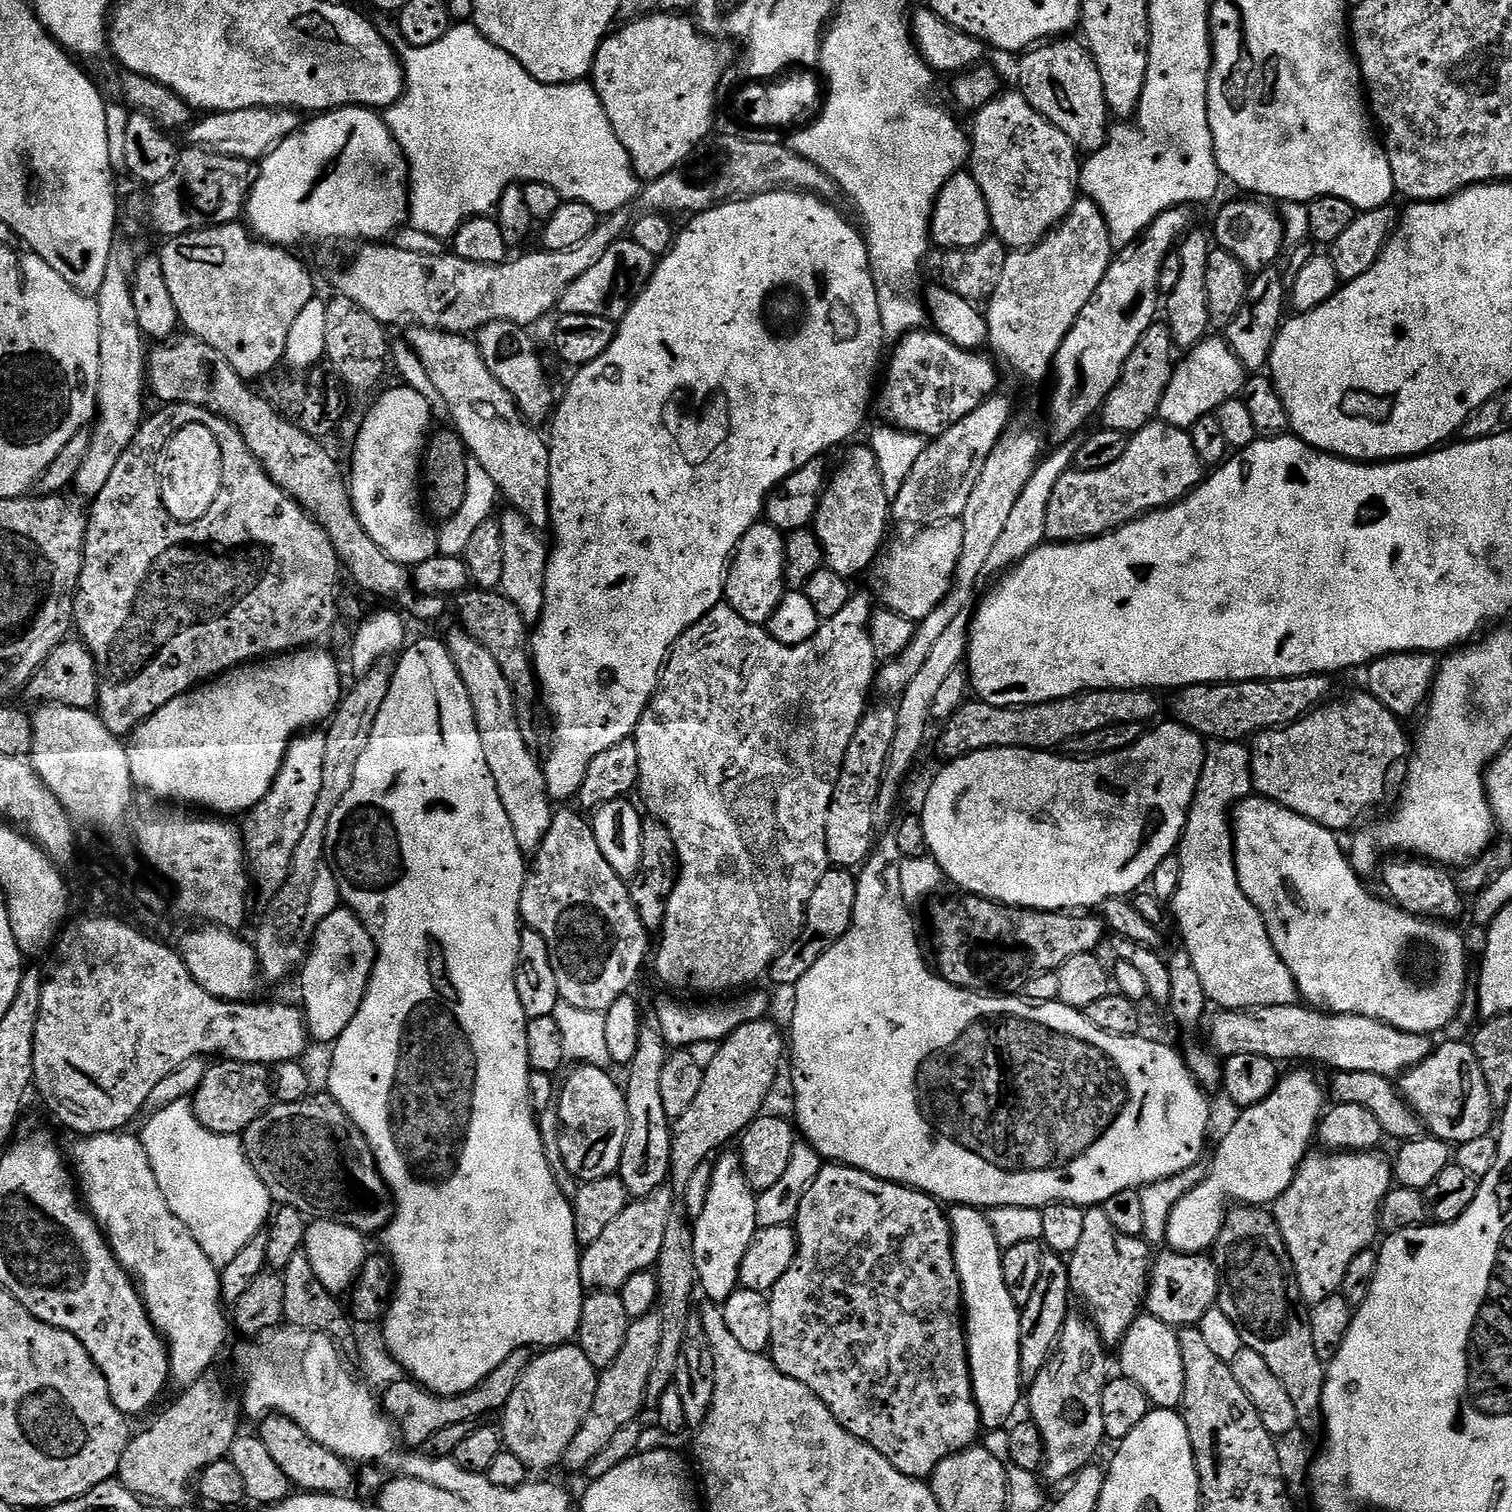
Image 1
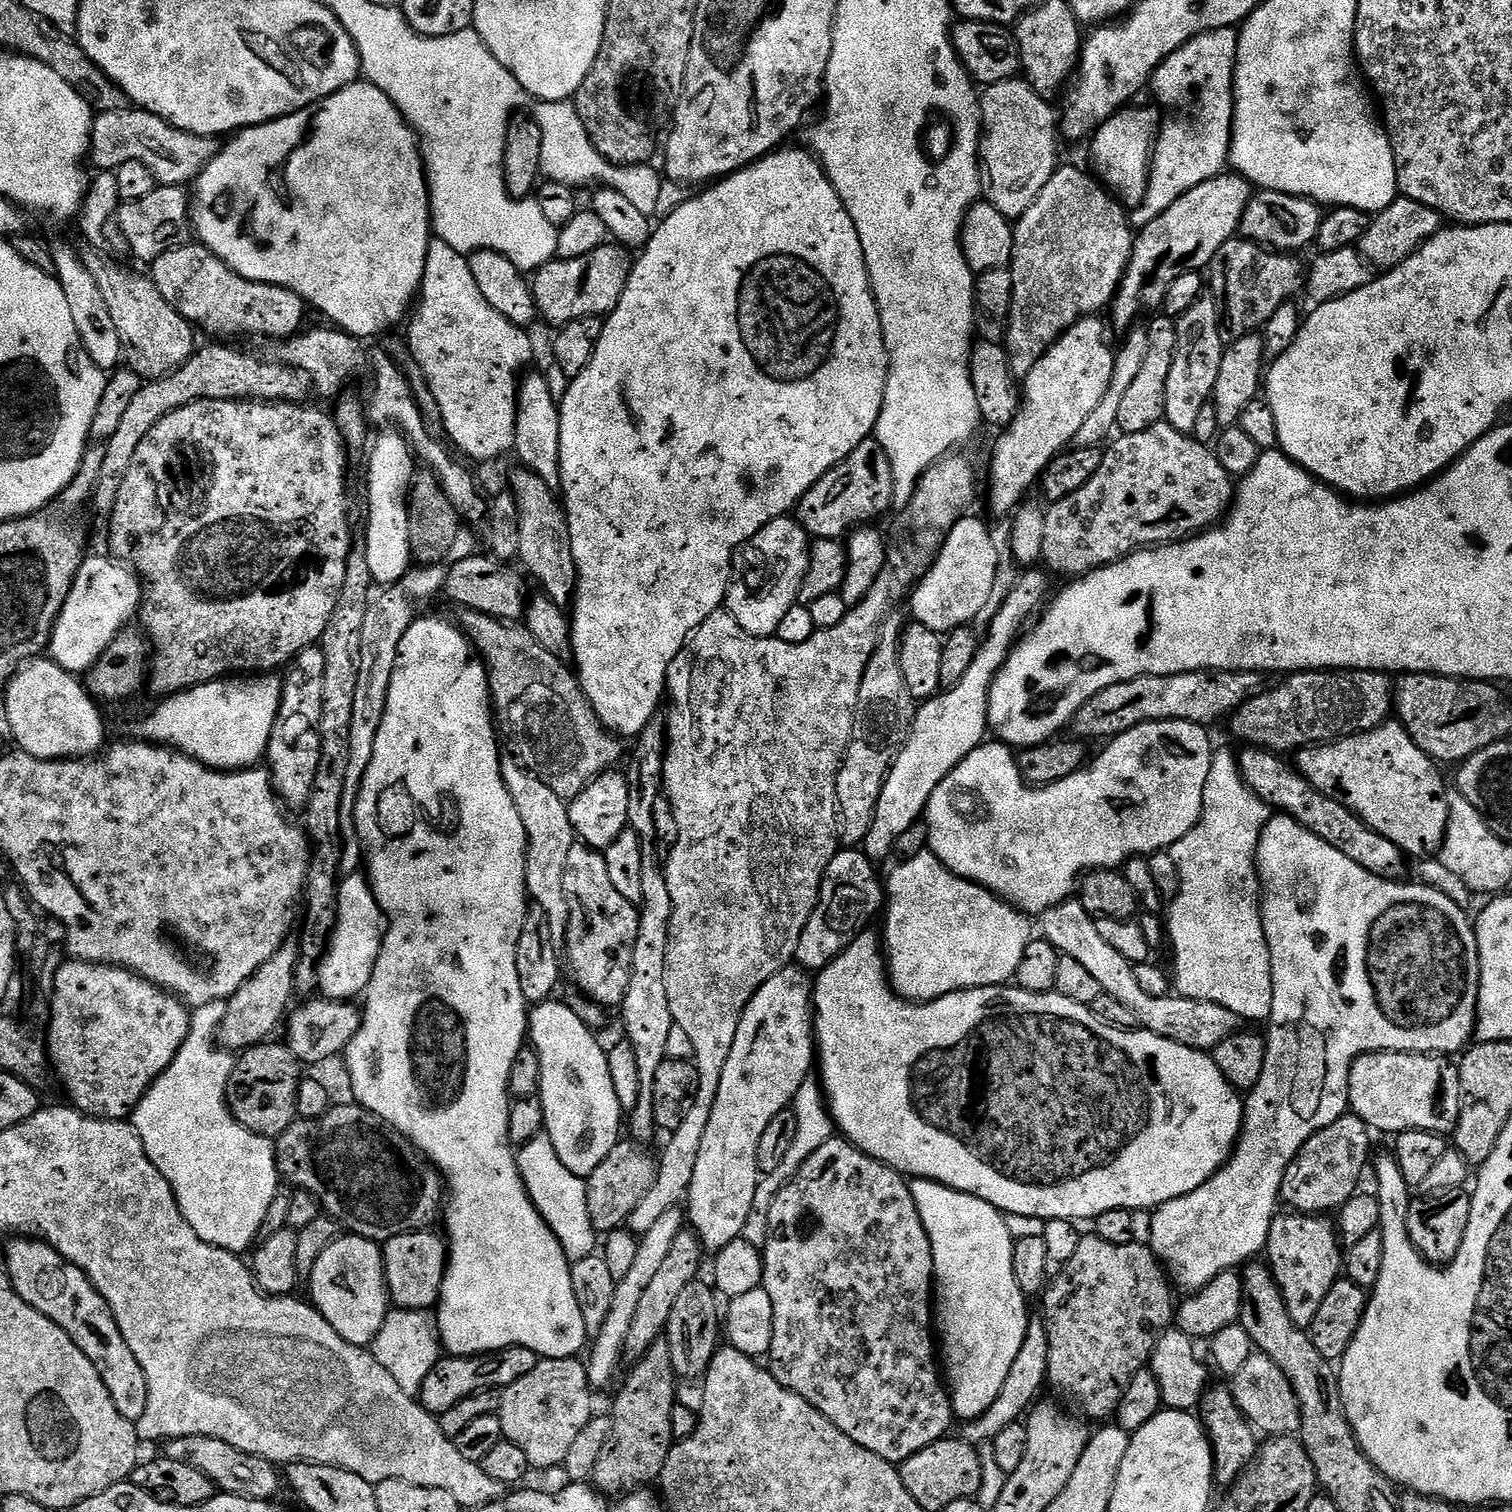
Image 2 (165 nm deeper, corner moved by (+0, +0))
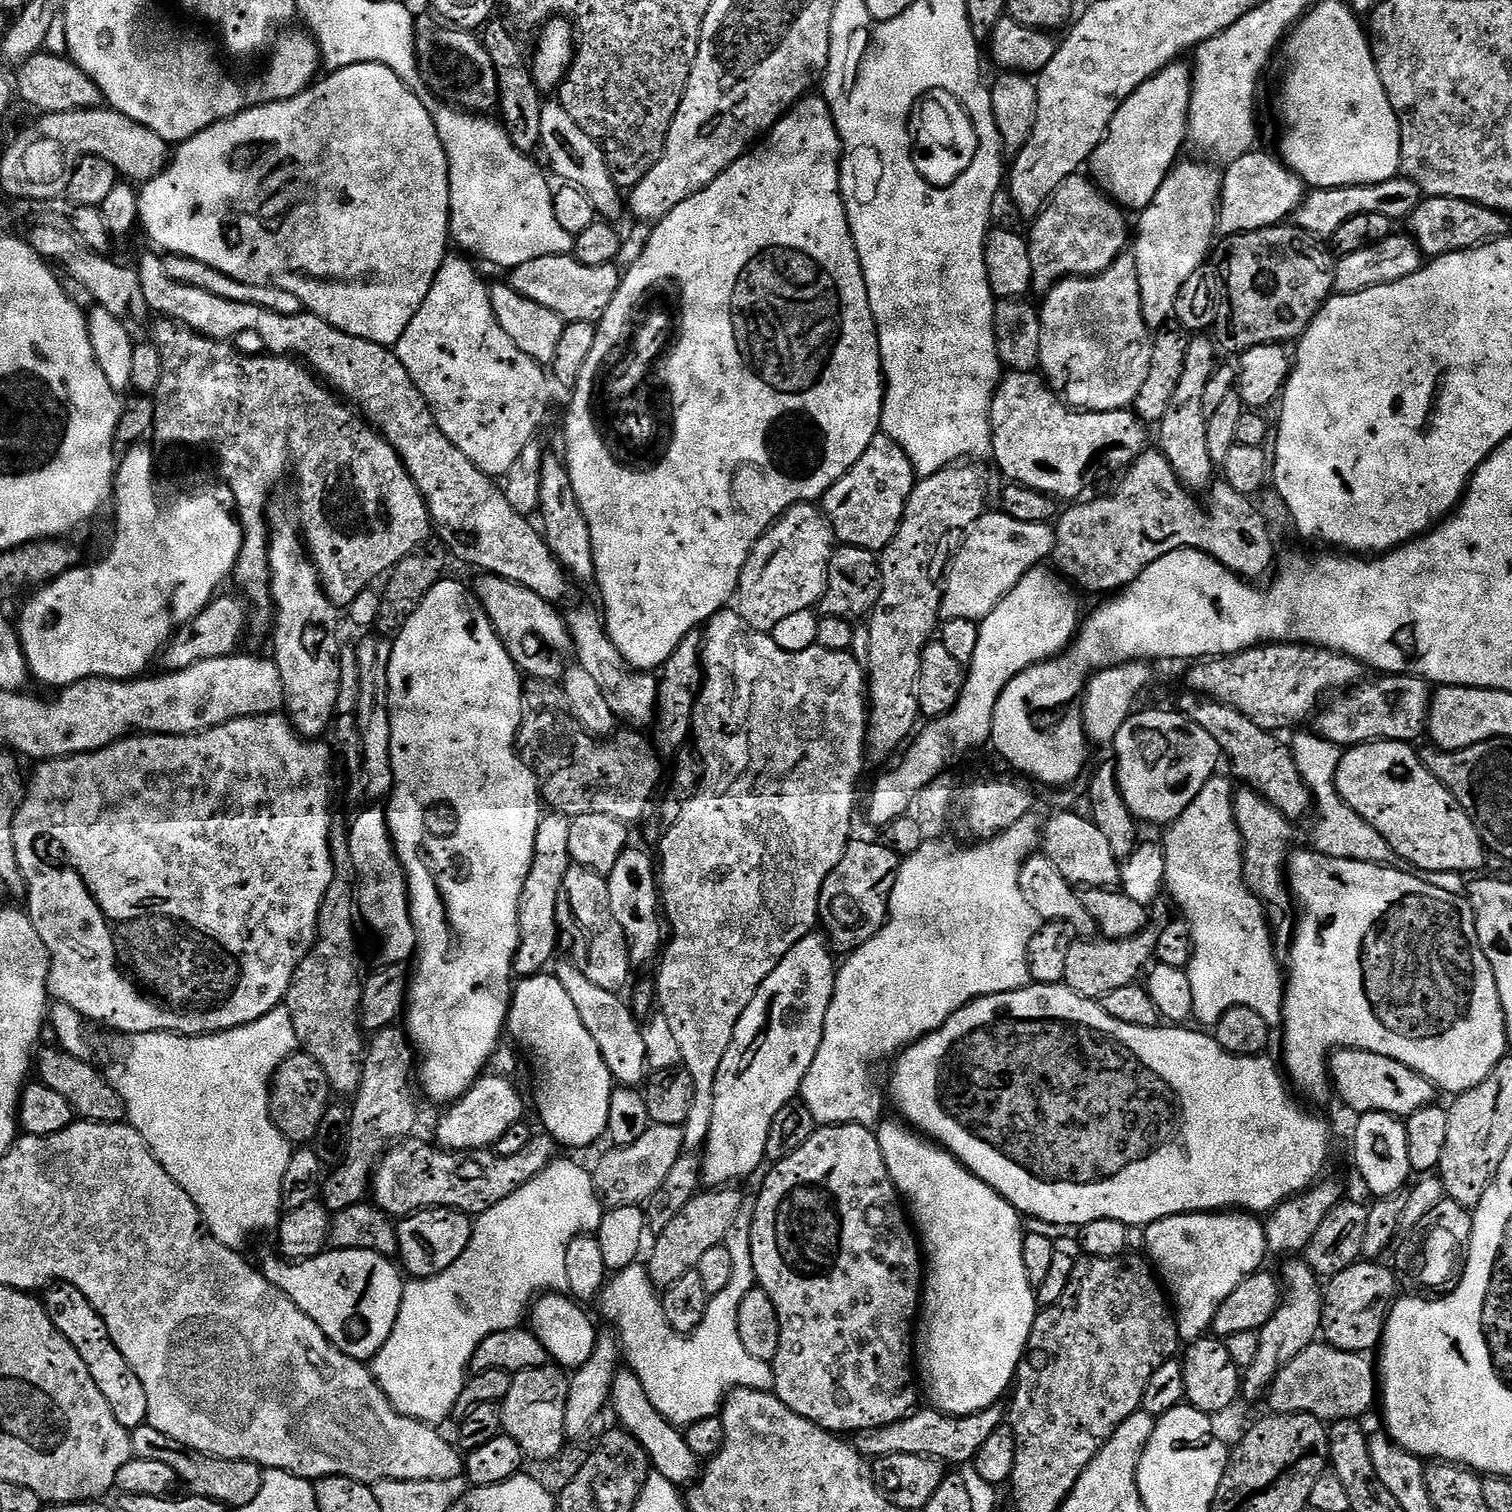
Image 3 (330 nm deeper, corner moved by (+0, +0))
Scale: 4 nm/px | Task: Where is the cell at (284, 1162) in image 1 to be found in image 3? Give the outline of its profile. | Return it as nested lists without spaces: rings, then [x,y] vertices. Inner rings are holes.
[[[547,1134],[533,1135],[532,1140],[518,1154],[510,1157],[502,1157],[492,1150],[481,1150],[479,1152],[450,1152],[435,1143],[427,1144],[424,1140],[417,1138],[405,1138],[392,1145],[383,1156],[376,1170],[372,1174],[372,1187],[370,1189],[371,1199],[377,1208],[393,1218],[412,1216],[416,1212],[425,1212],[427,1208],[453,1208],[459,1212],[466,1212],[475,1218],[486,1210],[498,1206],[514,1190],[522,1190],[526,1182],[530,1182],[538,1174],[542,1174],[551,1166],[552,1161],[557,1159],[558,1145],[551,1136]]]

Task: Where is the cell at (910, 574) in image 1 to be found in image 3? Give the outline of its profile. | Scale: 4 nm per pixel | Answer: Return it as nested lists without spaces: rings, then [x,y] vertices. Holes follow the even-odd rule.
[[[989,511],[981,516],[980,521],[973,524],[963,537],[964,545],[955,549],[944,578],[944,597],[940,603],[940,614],[944,620],[966,618],[977,622],[984,620],[1002,602],[1002,598],[1019,582],[1029,570],[1047,561],[1056,545],[1056,533],[1048,524],[1034,522],[1018,522],[1004,515],[1003,511]]]

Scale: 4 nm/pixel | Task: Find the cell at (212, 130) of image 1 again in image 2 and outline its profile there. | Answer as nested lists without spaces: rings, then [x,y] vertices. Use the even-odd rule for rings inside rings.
[[[129,106],[122,110],[101,112],[92,122],[92,139],[90,141],[90,160],[101,171],[115,171],[126,162],[142,162],[156,176],[157,183],[167,186],[184,186],[193,183],[202,169],[214,159],[218,144],[213,137],[199,136],[186,130],[178,130],[172,124],[167,124],[162,118],[144,111],[139,106]]]

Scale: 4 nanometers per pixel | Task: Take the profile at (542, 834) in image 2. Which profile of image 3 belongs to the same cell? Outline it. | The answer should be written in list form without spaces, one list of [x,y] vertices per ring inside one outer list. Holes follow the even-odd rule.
[[[564,964],[555,969],[555,976],[566,986],[566,994],[574,1001],[586,1030],[597,1042],[602,1050],[603,1060],[607,1064],[613,1079],[623,1087],[637,1087],[641,1085],[648,1074],[647,1056],[641,1021],[627,1003],[620,1001],[621,997],[610,990],[602,990],[602,986],[594,986],[584,972],[583,967],[575,968],[572,964]]]

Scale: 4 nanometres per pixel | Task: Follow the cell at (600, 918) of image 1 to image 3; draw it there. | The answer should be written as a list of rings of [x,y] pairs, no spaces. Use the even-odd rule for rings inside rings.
[[[573,863],[566,870],[563,899],[572,907],[572,916],[584,935],[584,944],[588,947],[588,964],[583,965],[584,972],[594,982],[594,986],[602,986],[602,990],[610,990],[617,994],[629,987],[628,979],[632,976],[634,965],[630,958],[628,939],[618,926],[618,918],[614,918],[614,910],[610,910],[610,890],[607,879],[592,869]]]

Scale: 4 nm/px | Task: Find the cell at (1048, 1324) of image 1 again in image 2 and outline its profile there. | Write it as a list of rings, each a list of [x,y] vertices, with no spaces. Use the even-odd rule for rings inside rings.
[[[1032,1318],[1028,1321],[1028,1329],[1022,1338],[1022,1350],[1018,1350],[1018,1358],[1014,1358],[1014,1366],[1010,1366],[1010,1374],[1006,1374],[1006,1382],[1002,1382],[1002,1390],[998,1390],[998,1398],[990,1405],[990,1410],[977,1420],[967,1421],[963,1425],[963,1439],[970,1444],[980,1445],[987,1440],[998,1438],[999,1432],[1006,1426],[1017,1423],[1037,1403],[1039,1394],[1046,1388],[1048,1375],[1048,1339],[1043,1319]]]

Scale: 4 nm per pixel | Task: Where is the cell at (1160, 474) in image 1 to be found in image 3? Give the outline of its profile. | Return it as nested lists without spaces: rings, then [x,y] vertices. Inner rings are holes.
[[[1158,450],[1144,451],[1117,480],[1120,481],[1109,496],[1073,503],[1065,507],[1068,509],[1065,512],[1063,509],[1055,521],[1056,545],[1052,548],[1050,560],[1055,571],[1077,589],[1108,592],[1104,594],[1119,593],[1133,584],[1142,570],[1146,570],[1146,566],[1158,562],[1158,558],[1176,552],[1179,548],[1194,548],[1205,552],[1207,556],[1213,556],[1223,568],[1228,568],[1235,576],[1249,582],[1259,581],[1259,576],[1269,575],[1277,559],[1276,548],[1272,545],[1272,532],[1268,529],[1263,514],[1252,505],[1253,501],[1238,494],[1234,486],[1223,482],[1213,483],[1206,496],[1208,508],[1203,508],[1196,501],[1199,499],[1185,488],[1184,483],[1174,474],[1170,462],[1166,462],[1166,458]]]

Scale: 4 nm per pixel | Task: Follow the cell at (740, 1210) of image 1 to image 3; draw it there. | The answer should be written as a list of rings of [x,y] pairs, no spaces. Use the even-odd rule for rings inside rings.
[[[814,930],[774,966],[766,982],[758,986],[754,1002],[750,1002],[742,1018],[738,1018],[730,1050],[726,1050],[726,1058],[722,1058],[722,1066],[718,1066],[714,1082],[714,1118],[710,1118],[708,1142],[702,1149],[702,1180],[709,1189],[735,1185],[740,1182],[736,1180],[754,1175],[760,1163],[765,1163],[770,1122],[774,1122],[774,1114],[778,1114],[782,1106],[799,1097],[802,1078],[806,1078],[806,1070],[810,1070],[810,1062],[814,1062],[818,1046],[822,1046],[822,1030],[826,1026],[826,1010],[830,1010],[837,971],[838,960],[827,935]]]

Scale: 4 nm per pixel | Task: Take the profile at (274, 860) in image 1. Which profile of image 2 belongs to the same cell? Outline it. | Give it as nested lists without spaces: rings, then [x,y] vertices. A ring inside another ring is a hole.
[[[318,646],[306,648],[293,658],[283,673],[282,702],[270,734],[266,767],[283,807],[303,810],[314,790],[320,757],[320,723],[322,722],[322,682],[326,678],[326,658]]]

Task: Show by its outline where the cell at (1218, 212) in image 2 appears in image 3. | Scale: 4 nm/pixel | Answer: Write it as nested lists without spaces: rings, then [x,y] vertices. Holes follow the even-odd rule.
[[[1253,150],[1242,154],[1234,163],[1223,169],[1220,182],[1220,203],[1218,205],[1218,228],[1224,236],[1237,236],[1243,232],[1253,232],[1263,228],[1272,228],[1276,224],[1285,223],[1295,213],[1297,206],[1306,195],[1306,185],[1296,173],[1290,171],[1283,160],[1275,155],[1267,156],[1261,150]]]

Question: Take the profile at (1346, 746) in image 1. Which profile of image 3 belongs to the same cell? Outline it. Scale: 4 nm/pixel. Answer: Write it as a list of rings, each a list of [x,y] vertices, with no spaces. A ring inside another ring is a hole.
[[[1375,740],[1369,744],[1356,744],[1341,755],[1336,771],[1338,794],[1361,818],[1397,852],[1402,859],[1410,862],[1413,869],[1426,872],[1476,872],[1484,864],[1486,849],[1480,831],[1462,810],[1462,806],[1450,794],[1450,790],[1420,761],[1420,752],[1411,743],[1403,740]]]

